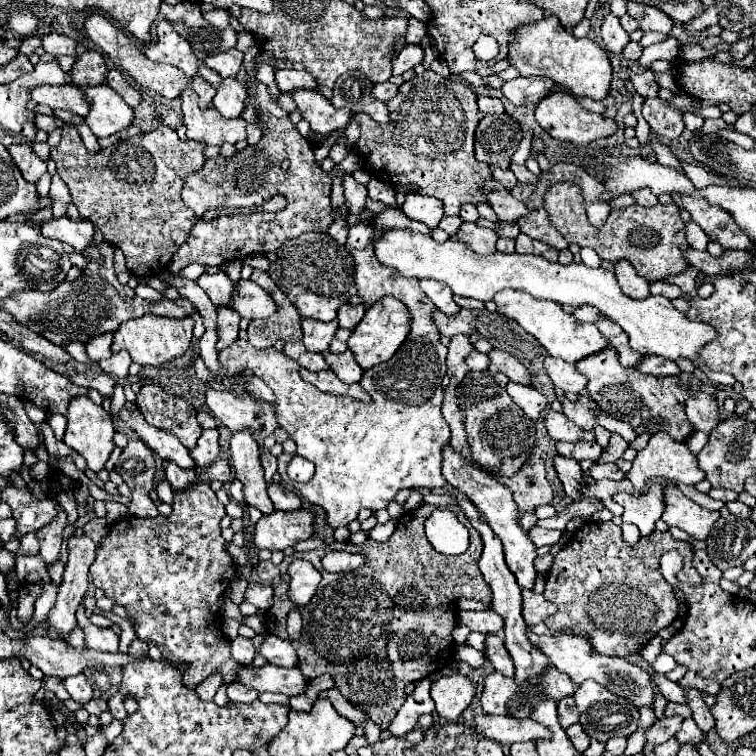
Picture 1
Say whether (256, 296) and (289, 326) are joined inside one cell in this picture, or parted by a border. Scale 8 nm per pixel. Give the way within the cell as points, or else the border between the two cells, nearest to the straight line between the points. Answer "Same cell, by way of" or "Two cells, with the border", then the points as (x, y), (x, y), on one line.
Two cells, with the border (250, 280), (260, 285), (264, 291), (267, 291), (277, 305), (277, 313), (271, 319), (250, 320)

